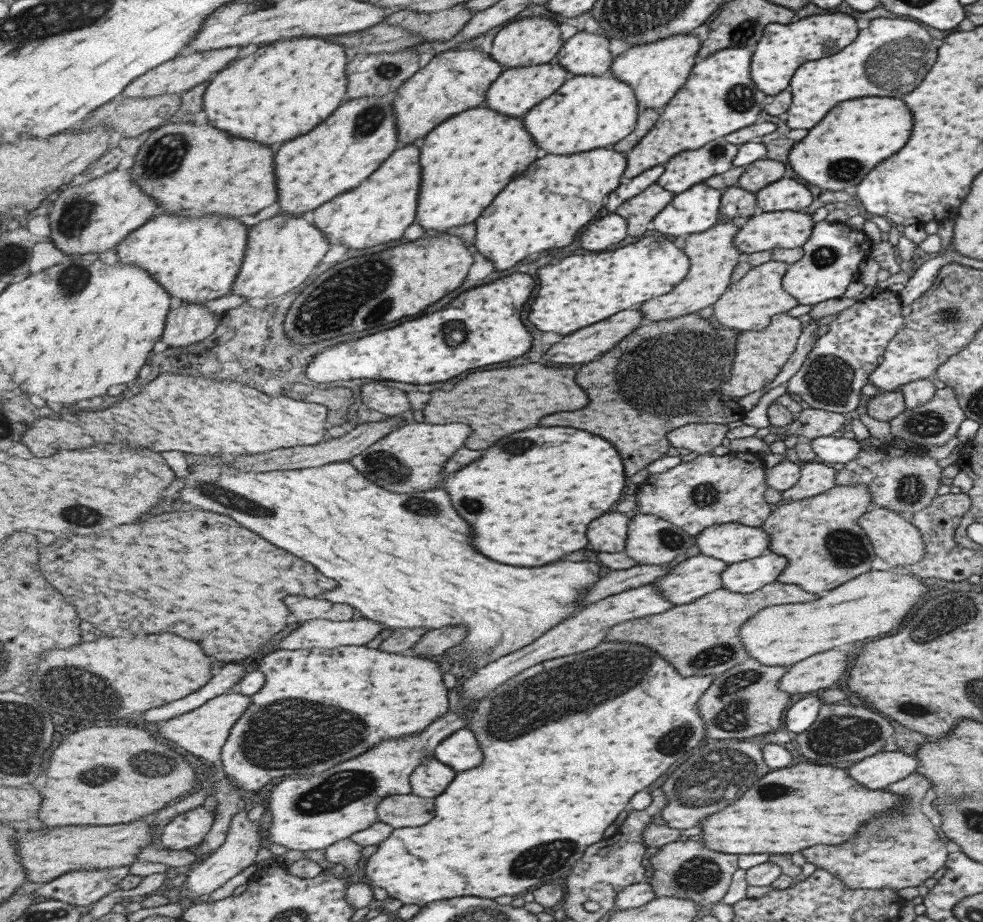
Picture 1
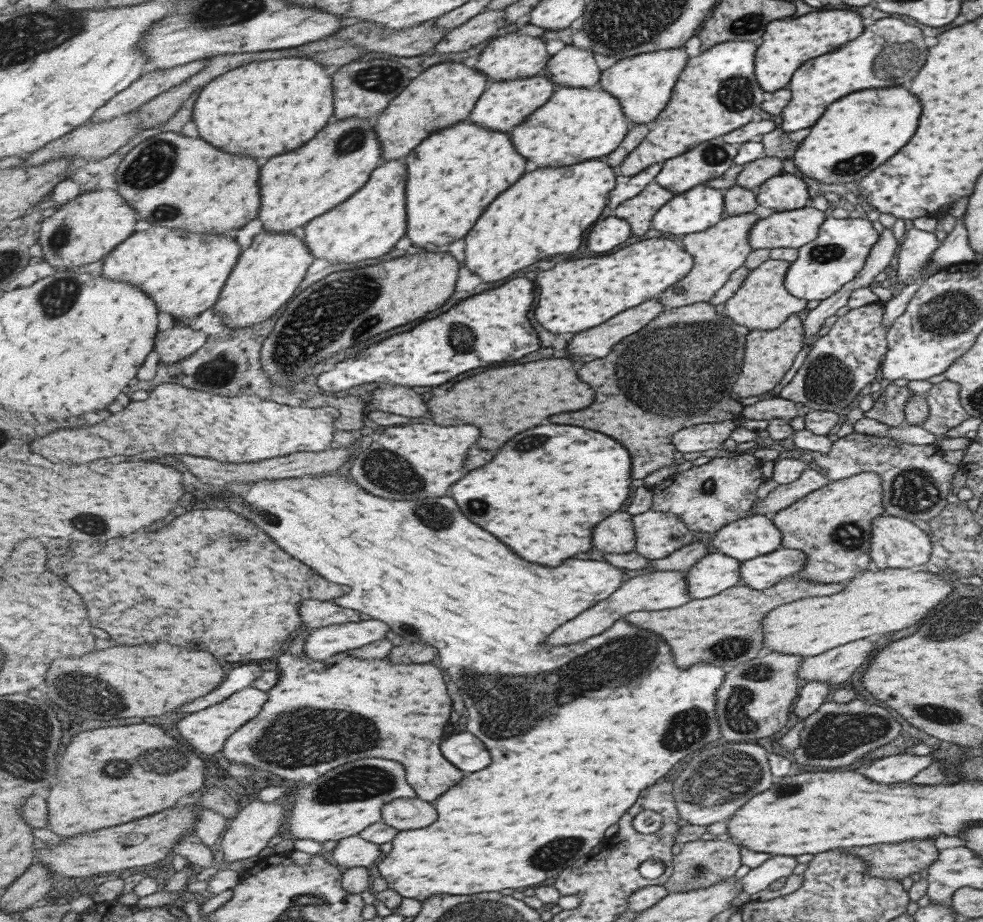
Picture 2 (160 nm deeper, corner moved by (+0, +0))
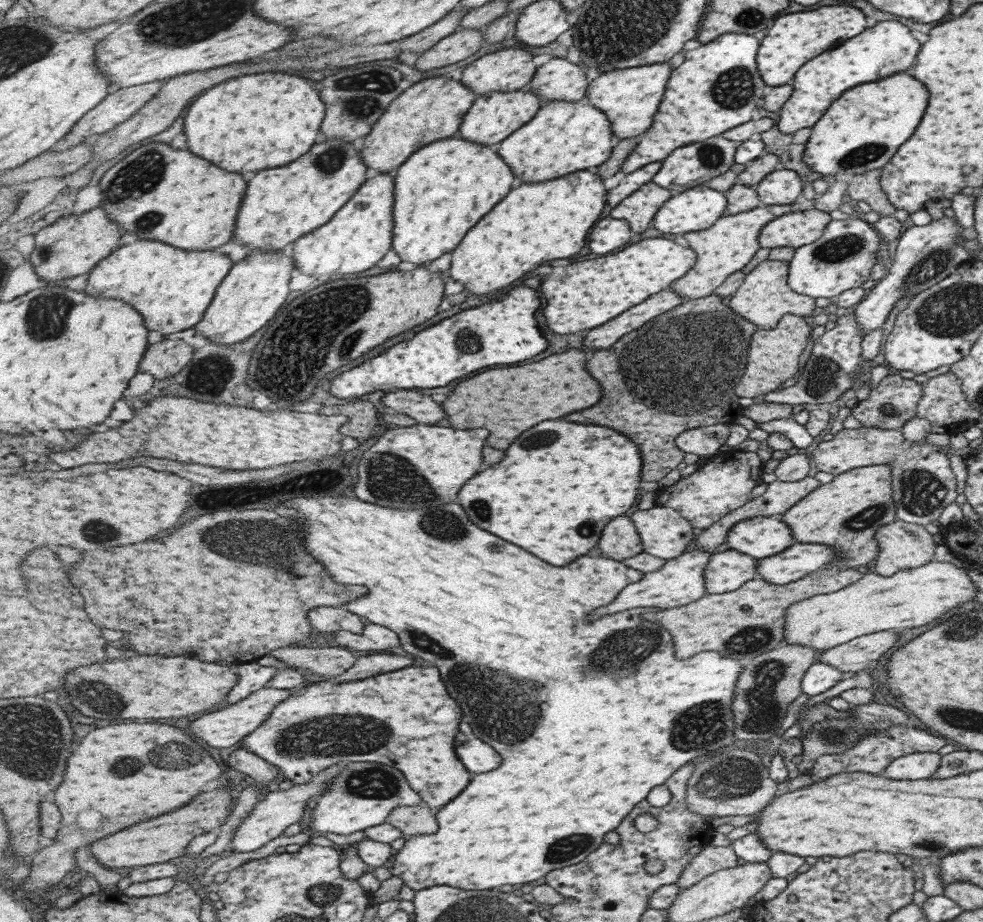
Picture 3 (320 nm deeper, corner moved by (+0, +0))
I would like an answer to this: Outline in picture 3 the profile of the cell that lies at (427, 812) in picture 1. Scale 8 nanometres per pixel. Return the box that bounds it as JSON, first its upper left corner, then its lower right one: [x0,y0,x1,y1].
[386,806,439,836]

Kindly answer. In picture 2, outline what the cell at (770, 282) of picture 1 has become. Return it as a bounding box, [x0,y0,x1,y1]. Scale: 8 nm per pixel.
[723,259,805,330]

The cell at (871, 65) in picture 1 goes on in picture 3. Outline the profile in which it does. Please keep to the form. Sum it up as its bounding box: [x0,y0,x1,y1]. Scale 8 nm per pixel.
[777,18,919,135]

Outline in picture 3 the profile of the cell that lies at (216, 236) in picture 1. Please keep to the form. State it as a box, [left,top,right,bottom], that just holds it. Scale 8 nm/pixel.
[83,238,233,336]

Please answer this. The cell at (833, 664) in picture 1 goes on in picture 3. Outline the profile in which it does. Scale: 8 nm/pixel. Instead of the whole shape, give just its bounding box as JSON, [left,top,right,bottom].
[817,632,899,673]

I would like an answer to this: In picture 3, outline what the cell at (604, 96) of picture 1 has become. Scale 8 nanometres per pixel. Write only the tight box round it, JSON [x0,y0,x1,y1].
[496,98,617,183]

